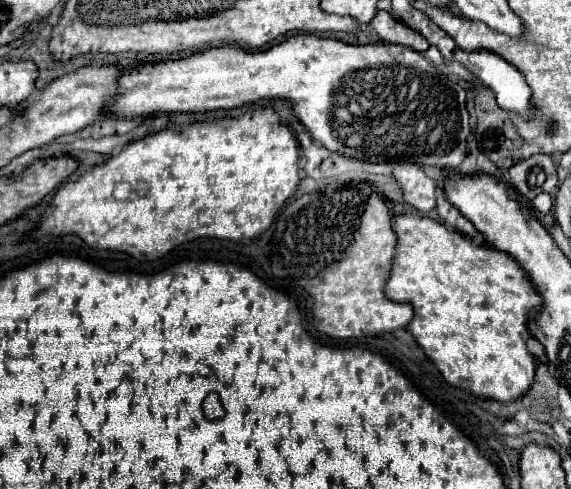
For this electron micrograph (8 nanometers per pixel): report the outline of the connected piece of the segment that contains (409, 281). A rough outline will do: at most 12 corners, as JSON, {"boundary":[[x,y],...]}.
{"boundary":[[394,215],[386,297],[442,377],[522,399],[542,297],[506,253]]}

